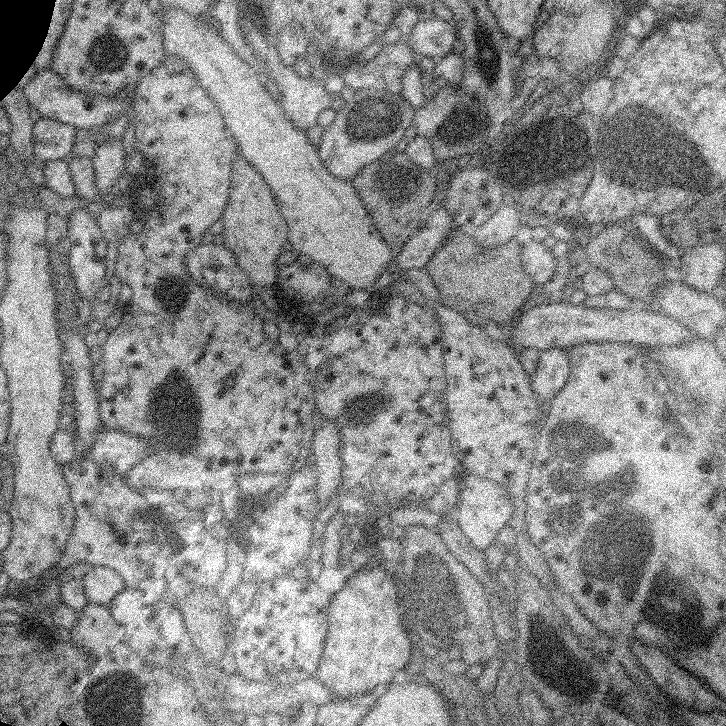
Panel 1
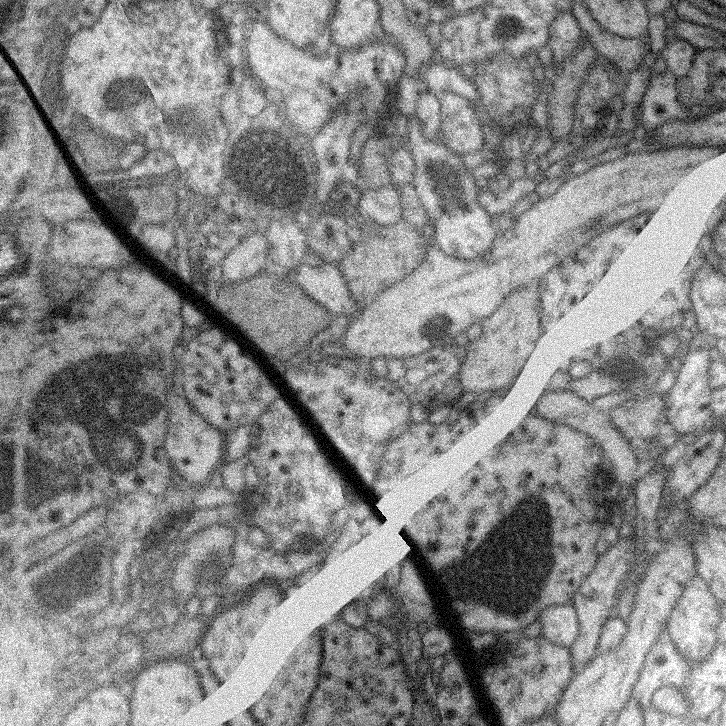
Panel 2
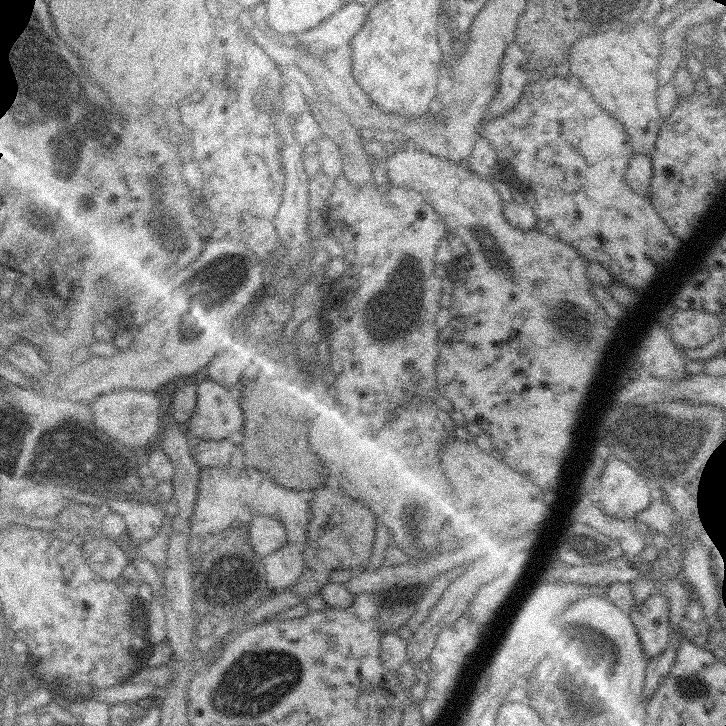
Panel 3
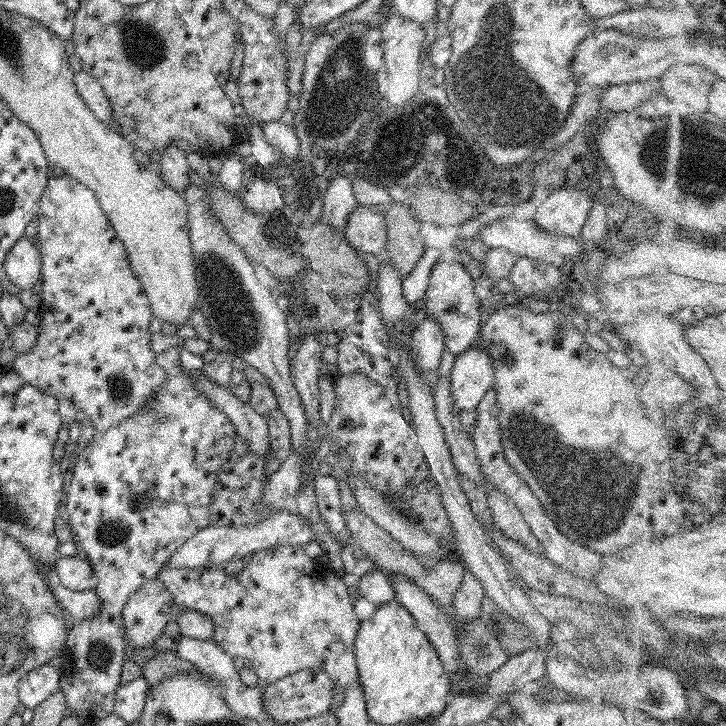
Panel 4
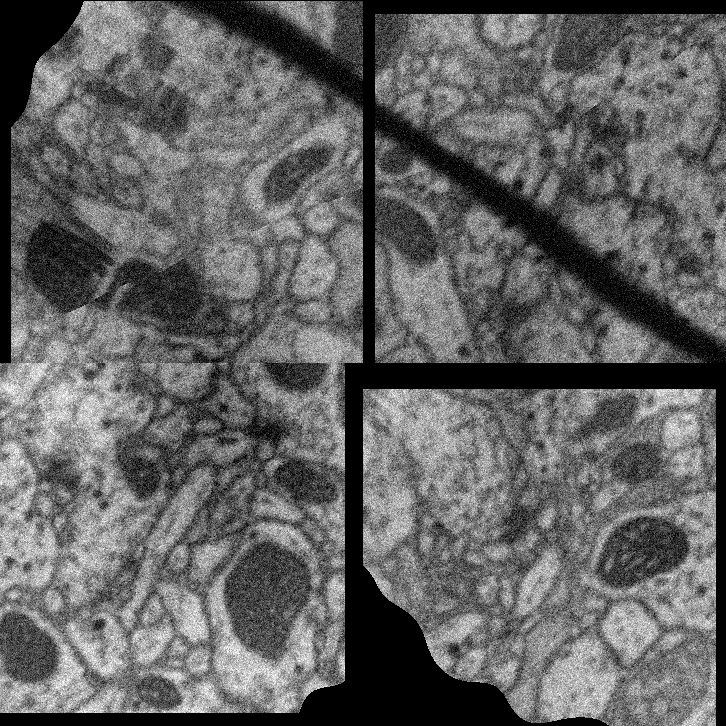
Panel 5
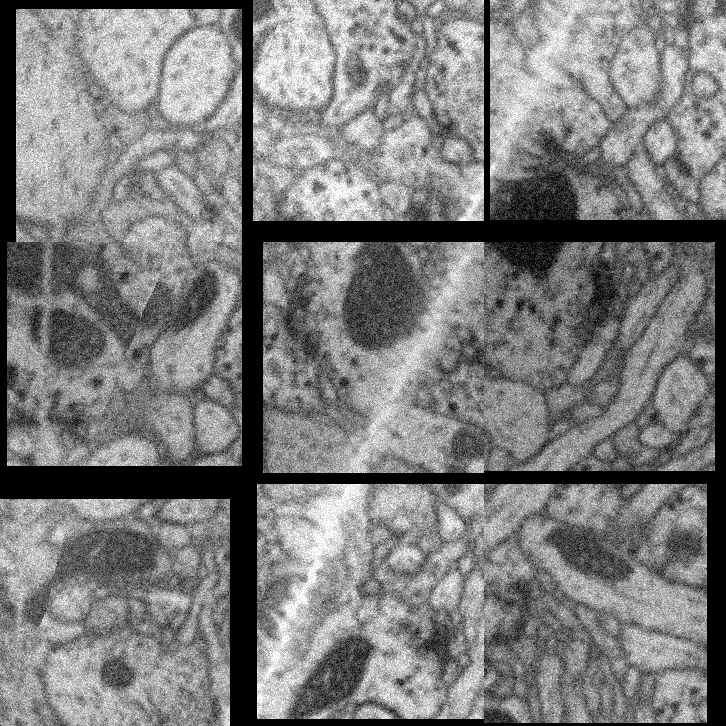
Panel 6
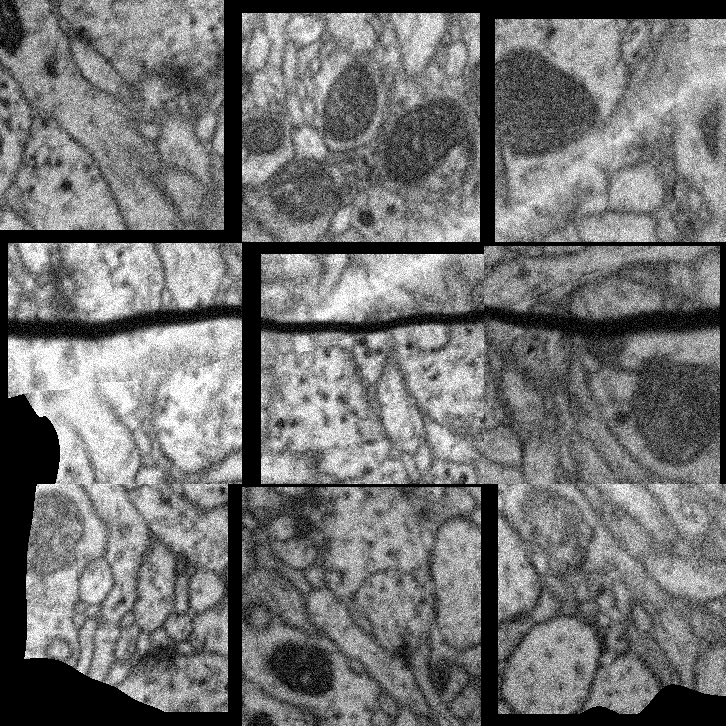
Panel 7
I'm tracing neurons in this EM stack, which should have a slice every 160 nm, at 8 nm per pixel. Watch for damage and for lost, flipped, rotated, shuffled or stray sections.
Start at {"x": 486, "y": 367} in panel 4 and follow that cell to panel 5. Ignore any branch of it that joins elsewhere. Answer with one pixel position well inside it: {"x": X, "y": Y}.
{"x": 314, "y": 273}

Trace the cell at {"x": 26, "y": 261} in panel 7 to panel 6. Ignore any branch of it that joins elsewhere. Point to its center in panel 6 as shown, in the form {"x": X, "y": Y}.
{"x": 680, "y": 388}

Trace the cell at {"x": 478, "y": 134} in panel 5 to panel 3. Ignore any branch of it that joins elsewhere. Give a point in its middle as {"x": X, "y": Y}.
{"x": 533, "y": 361}

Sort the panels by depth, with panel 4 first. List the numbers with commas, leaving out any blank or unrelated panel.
4, 7, 1, 2, 6, 3, 5

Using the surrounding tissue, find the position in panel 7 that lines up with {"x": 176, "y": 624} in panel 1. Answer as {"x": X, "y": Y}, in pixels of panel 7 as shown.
{"x": 301, "y": 645}

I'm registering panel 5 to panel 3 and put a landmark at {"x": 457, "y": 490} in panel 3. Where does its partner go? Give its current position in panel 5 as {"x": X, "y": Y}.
{"x": 155, "y": 365}

